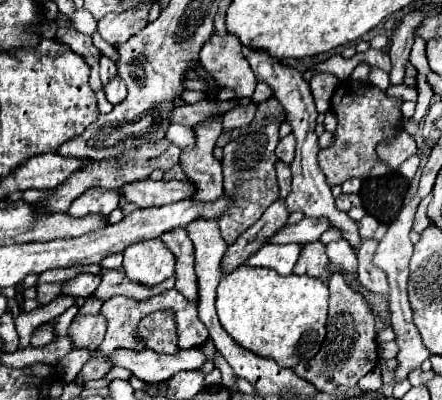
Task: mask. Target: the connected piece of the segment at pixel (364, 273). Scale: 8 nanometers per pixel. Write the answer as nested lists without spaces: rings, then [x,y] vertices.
[[[373,238],[363,240],[357,256],[359,256],[359,282],[369,288],[371,292],[379,292],[383,296],[387,296],[387,276],[383,270],[379,270],[373,264],[373,254],[377,250],[377,242]]]

